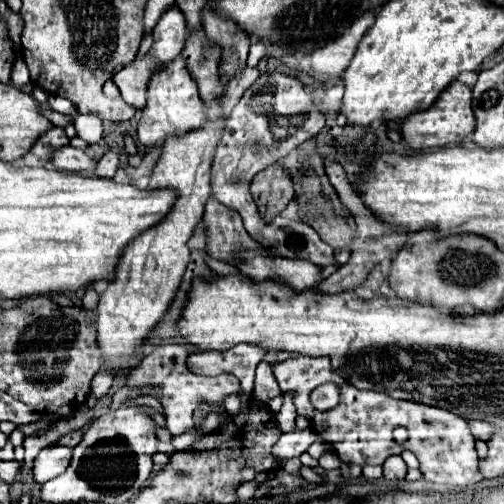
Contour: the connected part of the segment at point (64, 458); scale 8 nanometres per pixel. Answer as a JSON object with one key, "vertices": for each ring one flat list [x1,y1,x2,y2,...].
{"vertices":[[52,444,52,446,44,448,34,460,34,468,32,468,34,482,44,484,44,482,60,476,66,470,66,466,70,464,70,454,72,454,72,450,64,448,60,444]]}

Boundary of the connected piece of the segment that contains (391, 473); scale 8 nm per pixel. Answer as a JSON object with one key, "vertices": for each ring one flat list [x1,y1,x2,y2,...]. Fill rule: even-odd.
{"vertices":[[390,456,384,462,384,478,386,480,402,480,406,476,406,464,402,456]]}

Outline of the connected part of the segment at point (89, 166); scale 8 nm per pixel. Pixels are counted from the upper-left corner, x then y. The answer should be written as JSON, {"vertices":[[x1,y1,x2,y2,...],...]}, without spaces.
{"vertices":[[66,146,54,154,50,160,54,168,58,170,68,170,68,172,92,172,96,170,96,160,92,160,86,152,76,150,72,146]]}

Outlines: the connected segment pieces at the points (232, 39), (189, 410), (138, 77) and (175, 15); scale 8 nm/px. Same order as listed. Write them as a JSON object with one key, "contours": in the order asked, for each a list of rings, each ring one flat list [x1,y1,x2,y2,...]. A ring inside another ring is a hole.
{"contours":[[[206,8,206,14,202,18,202,28,208,40,212,40,214,44,222,48,218,76,220,76,220,84,228,84,238,70,246,68,250,38,232,20,212,14,210,8]],[[164,344,156,346,152,354,148,354,142,362,138,362,126,384,132,388,140,386,160,386,160,402,164,406,164,416,166,416,166,428,172,436,184,434,186,430,194,428,194,412,202,406,220,406,222,400,230,394,238,394,240,390,240,380,234,374,218,374,218,376,200,376,194,374,188,366,186,360,194,346,190,344]],[[150,56,138,60,130,66,124,66,122,70,118,70,114,74,114,84,120,88,124,102,128,102,130,106,134,106,136,110,144,110,146,108,146,90,148,90,148,82,150,78,158,72,160,68,150,66]],[[172,6,162,16,162,22,158,22,158,26,154,28,152,38,154,38,154,44,148,54,160,64,172,62,182,52,182,46,186,40,186,24,184,24,182,12,176,6]]]}

